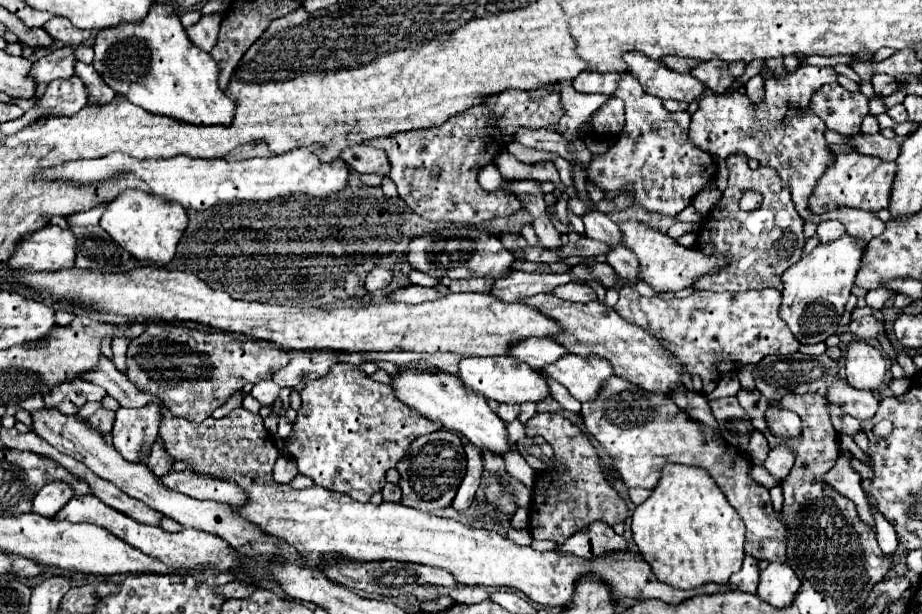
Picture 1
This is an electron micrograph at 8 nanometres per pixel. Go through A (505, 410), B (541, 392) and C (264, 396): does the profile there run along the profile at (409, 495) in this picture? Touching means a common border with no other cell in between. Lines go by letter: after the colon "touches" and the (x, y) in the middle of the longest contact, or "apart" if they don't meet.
A: apart
B: apart
C: apart

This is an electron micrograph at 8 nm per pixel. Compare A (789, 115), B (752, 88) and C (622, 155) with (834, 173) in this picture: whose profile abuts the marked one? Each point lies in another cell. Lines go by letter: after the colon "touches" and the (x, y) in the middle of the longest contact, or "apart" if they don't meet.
A: touches (836, 208)
B: apart
C: apart

